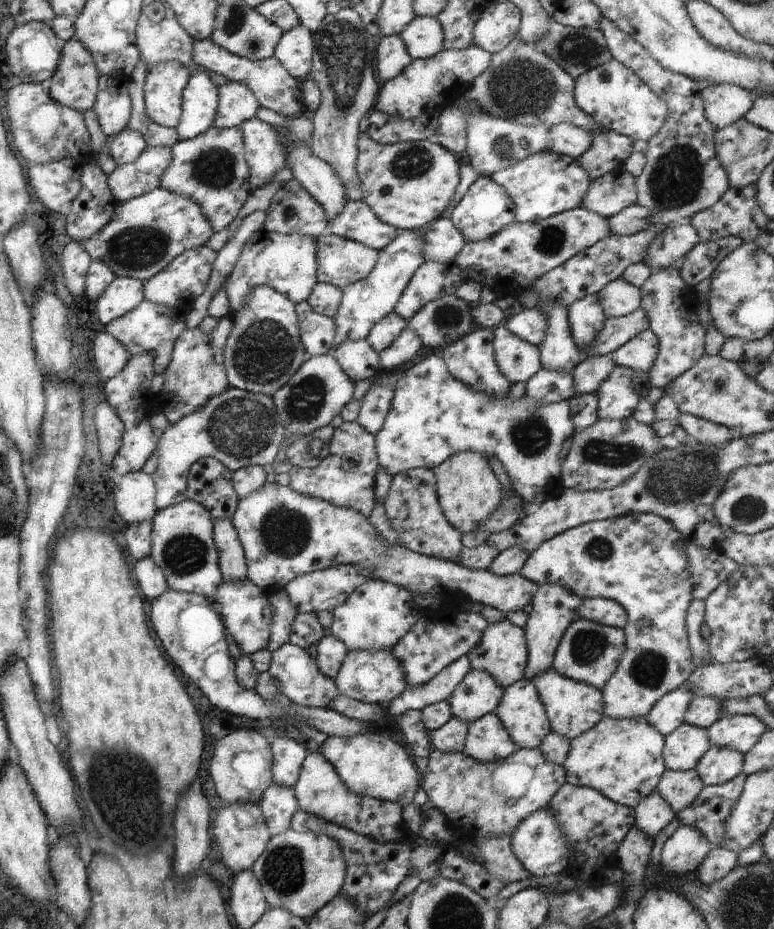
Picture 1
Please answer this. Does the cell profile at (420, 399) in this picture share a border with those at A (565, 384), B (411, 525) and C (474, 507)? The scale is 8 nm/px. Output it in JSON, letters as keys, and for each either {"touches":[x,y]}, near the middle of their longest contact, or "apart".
{"A":{"touches":[543,404]},"B":{"touches":[412,468]},"C":{"touches":[458,451]}}

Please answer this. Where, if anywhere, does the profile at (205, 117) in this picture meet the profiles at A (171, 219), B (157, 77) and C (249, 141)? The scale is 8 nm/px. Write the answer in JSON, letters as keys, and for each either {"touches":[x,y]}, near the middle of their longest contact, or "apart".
{"A":"apart","B":{"touches":[181,100]},"C":"apart"}

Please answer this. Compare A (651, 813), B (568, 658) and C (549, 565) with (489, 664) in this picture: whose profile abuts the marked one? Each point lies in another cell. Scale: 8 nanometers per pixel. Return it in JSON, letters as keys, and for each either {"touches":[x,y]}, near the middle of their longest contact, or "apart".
{"A":"apart","B":"apart","C":"apart"}

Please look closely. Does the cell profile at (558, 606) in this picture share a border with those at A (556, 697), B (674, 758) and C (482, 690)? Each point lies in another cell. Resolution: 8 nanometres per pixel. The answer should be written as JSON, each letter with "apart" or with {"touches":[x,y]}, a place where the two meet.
{"A":{"touches":[540,674]},"B":"apart","C":"apart"}

